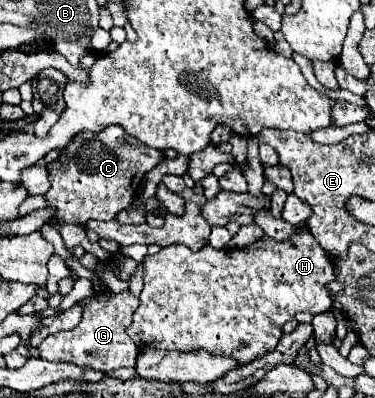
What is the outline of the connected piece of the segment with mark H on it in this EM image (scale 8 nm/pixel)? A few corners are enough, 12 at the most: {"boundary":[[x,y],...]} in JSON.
{"boundary":[[307,229],[143,259],[127,335],[249,363],[333,305]]}

